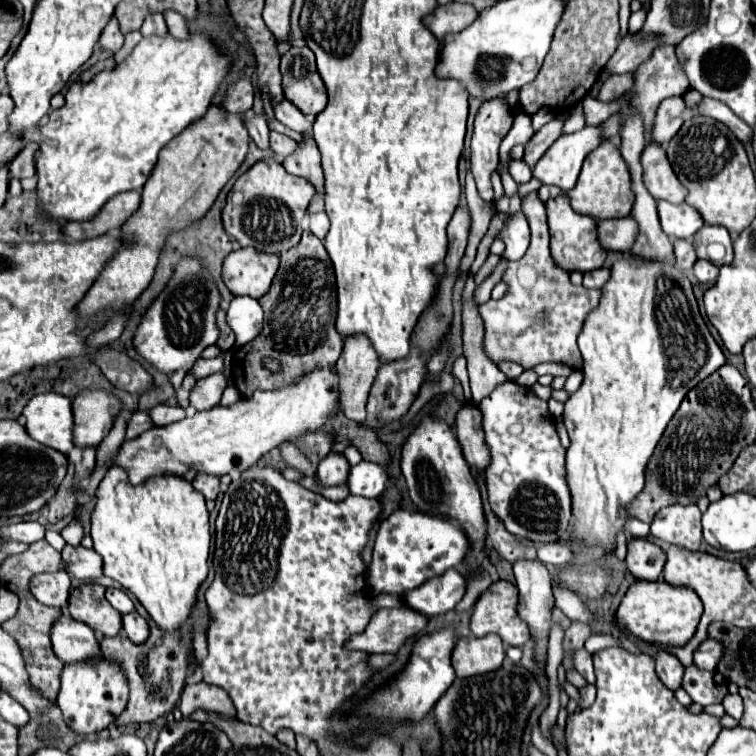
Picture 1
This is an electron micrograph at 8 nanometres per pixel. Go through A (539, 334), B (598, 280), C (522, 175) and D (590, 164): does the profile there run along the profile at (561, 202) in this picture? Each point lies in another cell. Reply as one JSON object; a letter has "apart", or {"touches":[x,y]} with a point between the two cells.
{"A":{"touches":[549,242]},"B":{"touches":[593,269]},"C":"apart","D":{"touches":[577,211]}}

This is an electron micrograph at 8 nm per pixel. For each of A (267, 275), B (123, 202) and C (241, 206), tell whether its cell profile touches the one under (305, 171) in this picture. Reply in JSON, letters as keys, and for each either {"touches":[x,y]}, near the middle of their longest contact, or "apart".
{"A":"apart","B":"apart","C":{"touches":[298,175]}}

